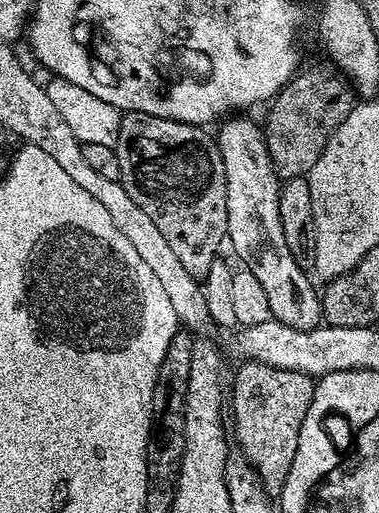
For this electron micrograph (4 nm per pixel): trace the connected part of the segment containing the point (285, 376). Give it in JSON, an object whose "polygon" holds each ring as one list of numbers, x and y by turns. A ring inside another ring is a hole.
{"polygon":[[248,361,240,364,242,367,235,371,235,433,237,434,237,444,240,454,244,455,245,462,253,466,257,476,261,478,261,483,265,490,270,493,280,492,285,483,289,481,291,473,291,461,295,461,295,449,299,445,299,429,303,429,303,417,307,417,307,409,311,409,311,401,313,400,313,388,315,379,312,375,304,375,298,371,288,371,287,369,275,369,271,365,263,365,262,363,251,363]]}

